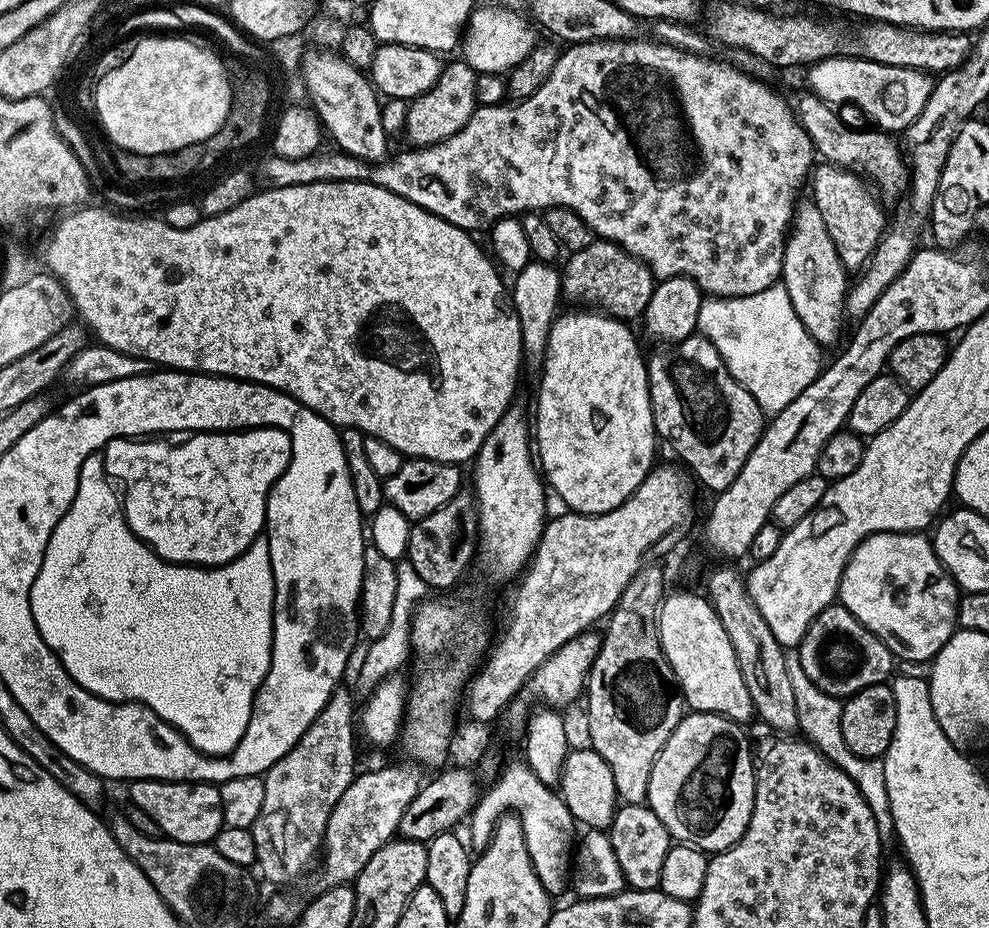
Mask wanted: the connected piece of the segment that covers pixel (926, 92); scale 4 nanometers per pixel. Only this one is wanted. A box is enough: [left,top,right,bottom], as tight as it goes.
[807,56,933,134]

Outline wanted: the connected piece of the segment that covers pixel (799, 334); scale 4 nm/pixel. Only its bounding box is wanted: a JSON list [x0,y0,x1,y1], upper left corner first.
[696,283,821,414]

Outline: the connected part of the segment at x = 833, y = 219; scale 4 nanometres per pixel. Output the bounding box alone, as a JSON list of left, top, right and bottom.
[810,162,886,270]

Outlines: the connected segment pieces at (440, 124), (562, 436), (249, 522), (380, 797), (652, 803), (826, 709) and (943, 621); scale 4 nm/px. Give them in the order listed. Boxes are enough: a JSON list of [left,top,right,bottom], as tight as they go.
[[402,58,478,145],[534,310,658,516],[102,427,291,566],[320,761,424,889],[646,711,756,854],[785,651,894,846],[838,532,961,662]]

